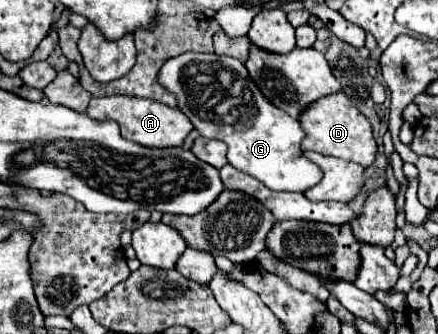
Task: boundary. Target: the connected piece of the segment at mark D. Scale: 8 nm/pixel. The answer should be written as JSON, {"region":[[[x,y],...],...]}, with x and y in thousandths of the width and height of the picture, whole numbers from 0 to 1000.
{"region":[[[756,278],[756,290],[733,290],[733,302],[719,302],[687,338],[683,350],[687,386],[696,392],[696,422],[687,428],[692,452],[724,452],[737,464],[760,464],[779,470],[806,488],[820,488],[829,500],[847,494],[861,458],[861,434],[847,404],[847,374],[842,362],[811,326],[811,314],[792,296],[792,284],[779,278]]]}

